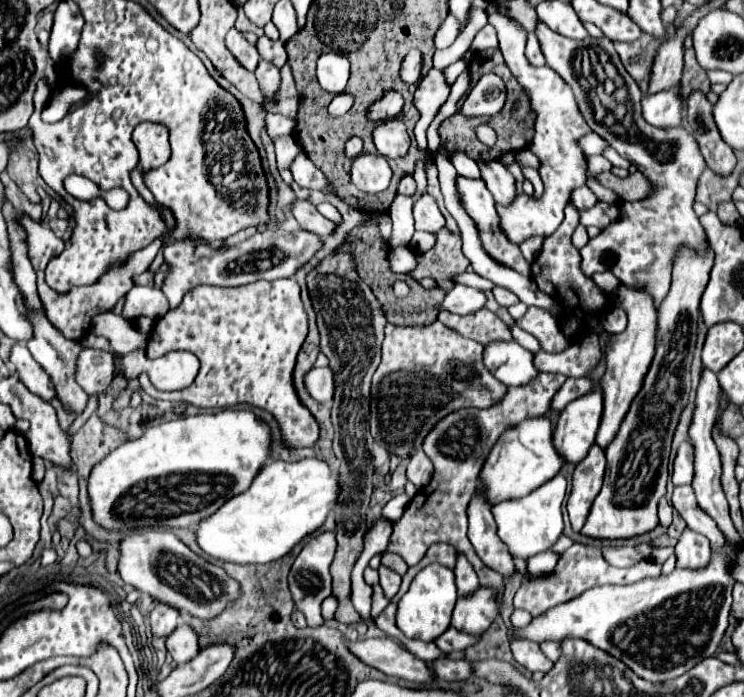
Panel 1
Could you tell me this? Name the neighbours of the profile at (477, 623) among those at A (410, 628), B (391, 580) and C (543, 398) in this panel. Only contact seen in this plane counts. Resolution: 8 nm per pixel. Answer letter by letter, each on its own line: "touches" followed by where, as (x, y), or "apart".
A: touches (452, 611)
B: apart
C: touches (493, 590)

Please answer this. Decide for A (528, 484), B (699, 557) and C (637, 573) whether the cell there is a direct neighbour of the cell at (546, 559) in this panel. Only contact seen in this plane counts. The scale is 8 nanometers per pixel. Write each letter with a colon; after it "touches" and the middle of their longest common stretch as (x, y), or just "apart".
A: apart
B: apart
C: touches (554, 566)

